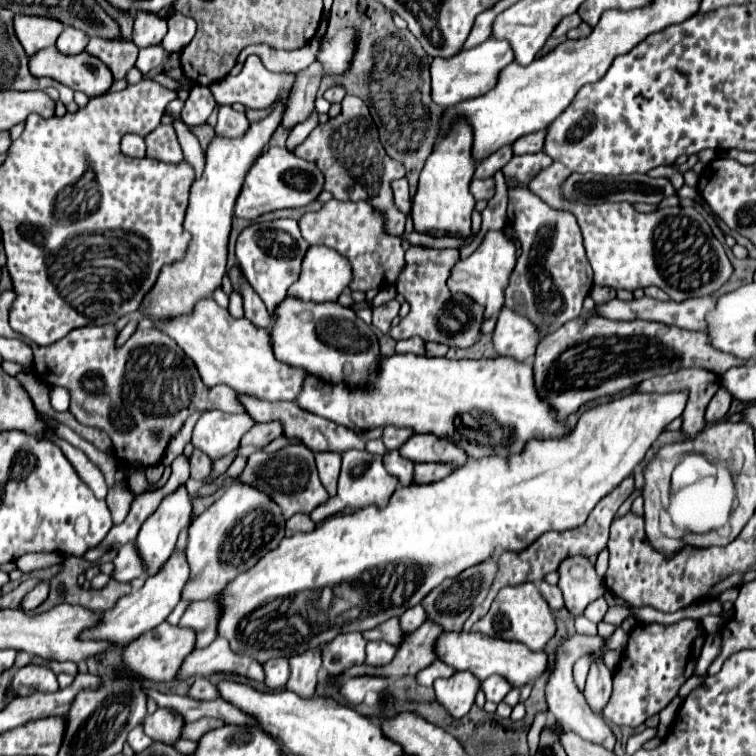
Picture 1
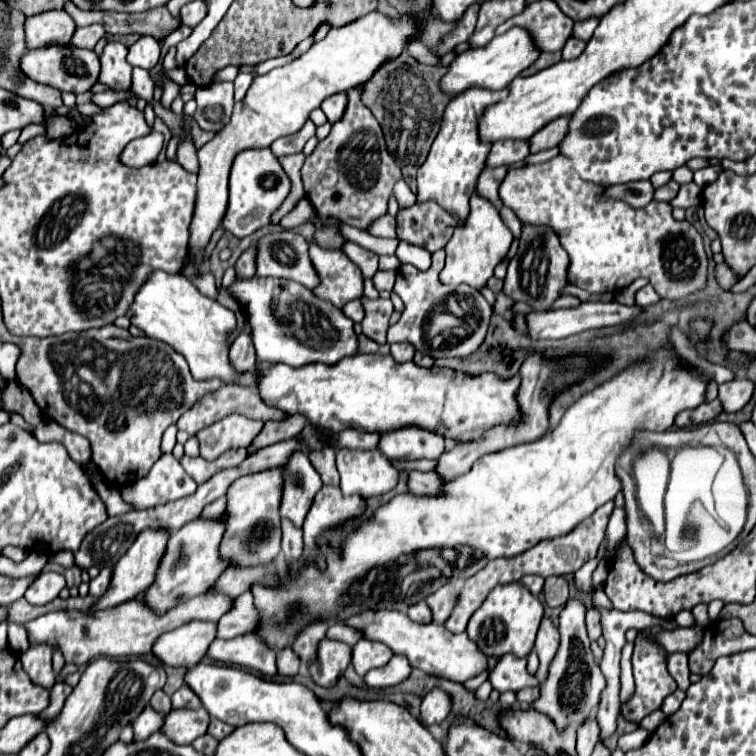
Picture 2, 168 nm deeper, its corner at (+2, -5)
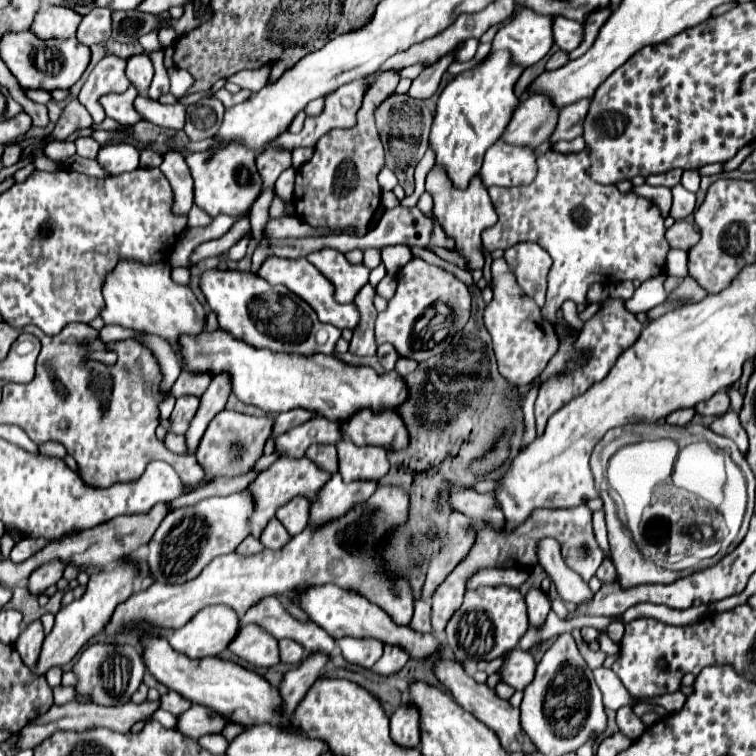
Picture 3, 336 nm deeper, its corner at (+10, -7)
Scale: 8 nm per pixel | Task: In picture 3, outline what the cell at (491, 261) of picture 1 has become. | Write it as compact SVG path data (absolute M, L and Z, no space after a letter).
M432 167L432 171L426 177L426 191L434 199L432 213L436 215L438 223L442 225L448 239L454 241L454 251L466 261L468 271L482 269L484 267L484 247L482 247L482 231L488 227L494 227L498 221L498 215L492 207L492 201L488 197L486 187L482 185L480 177L474 177L468 185L468 189L460 191L454 189L450 179L446 177L446 171L442 167Z

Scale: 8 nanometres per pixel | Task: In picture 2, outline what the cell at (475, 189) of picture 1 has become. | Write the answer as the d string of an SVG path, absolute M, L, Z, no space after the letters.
M504 165L504 167L486 167L486 169L480 173L480 177L478 177L476 191L478 191L482 197L490 199L498 209L502 207L502 203L500 203L500 199L498 199L498 187L500 187L502 179L506 177L508 169L510 169L510 165Z

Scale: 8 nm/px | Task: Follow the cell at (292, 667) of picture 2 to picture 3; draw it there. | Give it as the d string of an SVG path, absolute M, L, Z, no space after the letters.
M282 639L278 643L278 649L280 649L280 661L282 663L288 663L288 665L296 665L304 659L306 651L302 645L298 645L296 641L290 641L290 639Z

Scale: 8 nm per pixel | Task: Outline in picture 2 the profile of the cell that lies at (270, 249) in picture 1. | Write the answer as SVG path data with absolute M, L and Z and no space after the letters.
M280 231L258 241L258 277L284 277L302 283L308 289L318 287L318 273L308 257L308 243L304 237Z

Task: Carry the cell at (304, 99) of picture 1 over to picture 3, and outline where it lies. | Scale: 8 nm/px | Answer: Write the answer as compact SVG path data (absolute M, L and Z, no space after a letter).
M266 147L262 153L256 155L256 165L258 165L258 173L262 175L264 187L274 187L278 175L292 165L292 151Z

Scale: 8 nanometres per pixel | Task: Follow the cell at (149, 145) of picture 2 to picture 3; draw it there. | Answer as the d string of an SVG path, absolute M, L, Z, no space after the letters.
M118 143L118 145L108 145L98 151L96 159L108 173L120 175L126 171L138 169L140 163L140 151L130 145L130 143Z

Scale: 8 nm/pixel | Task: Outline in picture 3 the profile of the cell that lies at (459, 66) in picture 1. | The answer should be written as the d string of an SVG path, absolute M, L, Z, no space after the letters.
M520 9L516 19L496 33L492 51L504 49L510 53L514 65L530 67L550 51L552 43L552 17Z

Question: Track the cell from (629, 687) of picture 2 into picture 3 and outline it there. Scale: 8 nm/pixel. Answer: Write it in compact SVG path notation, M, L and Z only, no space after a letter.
M620 707L616 711L616 723L618 723L620 731L624 735L628 735L630 739L638 739L644 733L644 729L646 729L644 723L640 721L640 717L634 715L632 707Z

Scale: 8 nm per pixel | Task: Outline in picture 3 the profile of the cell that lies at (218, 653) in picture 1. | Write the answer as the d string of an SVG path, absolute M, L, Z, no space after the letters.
M256 625L240 629L226 649L254 667L272 667L278 663L278 641Z

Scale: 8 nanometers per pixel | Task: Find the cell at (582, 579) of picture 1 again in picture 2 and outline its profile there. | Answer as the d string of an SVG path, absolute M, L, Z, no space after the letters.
M572 599L566 603L566 607L560 613L560 647L550 663L548 677L544 683L540 683L540 697L532 703L532 707L544 715L548 715L556 729L562 733L566 727L580 727L586 719L594 715L600 703L600 695L606 687L606 679L600 671L600 665L596 663L592 651L590 651L590 639L586 635L584 627L584 615L586 607L582 601Z

